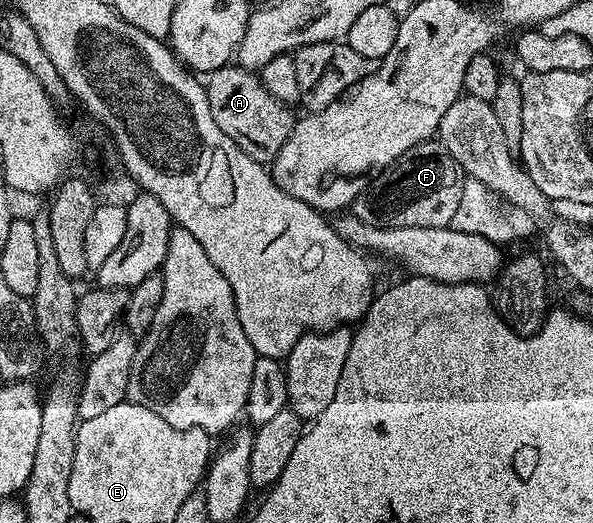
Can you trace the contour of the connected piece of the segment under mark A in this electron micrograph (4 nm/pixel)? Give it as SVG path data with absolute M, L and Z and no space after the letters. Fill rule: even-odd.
M226 66L208 73L205 84L207 102L211 106L211 118L215 118L215 126L243 150L253 160L268 165L283 150L283 142L291 134L295 123L286 105L279 103L263 86L260 75L256 71L240 66Z

